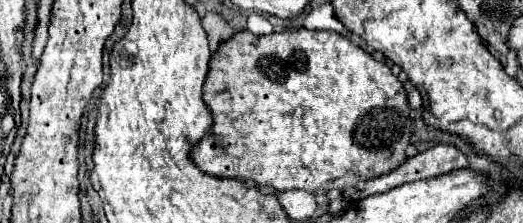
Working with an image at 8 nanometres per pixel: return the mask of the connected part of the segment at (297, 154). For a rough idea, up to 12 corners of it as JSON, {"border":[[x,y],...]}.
{"border":[[326,30],[236,32],[190,158],[278,192],[406,160],[386,62]]}

